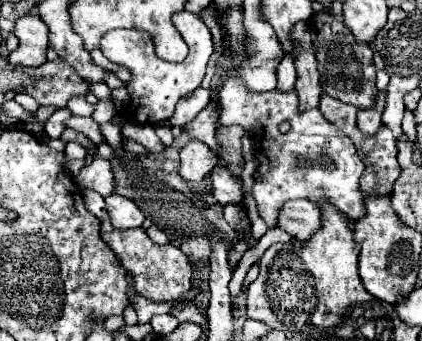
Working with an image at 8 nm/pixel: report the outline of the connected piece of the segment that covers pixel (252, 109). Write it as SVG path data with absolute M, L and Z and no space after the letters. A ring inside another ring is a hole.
M231 77L219 91L219 103L223 111L225 125L241 125L245 131L251 133L255 139L255 157L257 157L257 171L253 175L255 183L251 195L257 203L257 211L267 223L267 227L277 227L277 215L289 199L309 199L309 201L327 201L333 203L339 211L343 211L349 219L357 221L365 215L365 203L359 191L359 177L363 173L363 163L351 143L351 139L333 123L329 123L319 109L311 109L299 113L297 109L297 93L291 91L267 91L255 93L241 83L241 79ZM283 121L291 123L287 133L279 131ZM323 157L329 157L333 167L323 165ZM305 161L305 165L299 165Z

